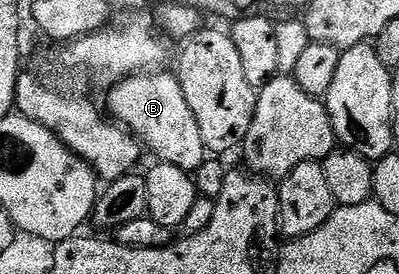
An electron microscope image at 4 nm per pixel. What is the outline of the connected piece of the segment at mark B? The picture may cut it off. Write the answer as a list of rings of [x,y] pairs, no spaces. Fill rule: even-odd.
[[[147,70],[119,80],[109,89],[109,115],[149,151],[151,148],[161,163],[180,166],[193,174],[208,156],[204,138],[200,138],[200,126],[196,126],[196,118],[188,110],[188,102],[184,102],[184,90],[178,84],[177,75],[169,76],[162,71]]]

